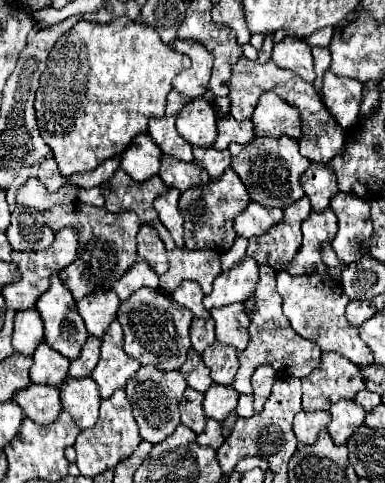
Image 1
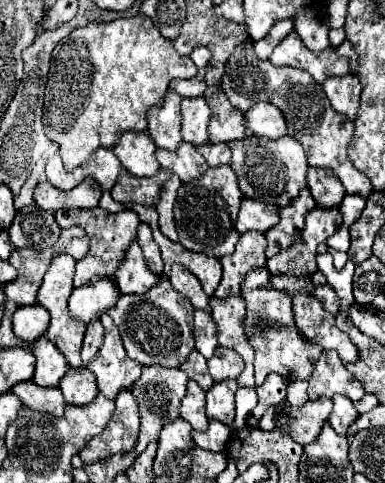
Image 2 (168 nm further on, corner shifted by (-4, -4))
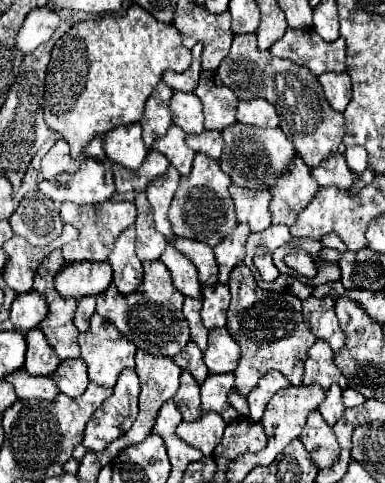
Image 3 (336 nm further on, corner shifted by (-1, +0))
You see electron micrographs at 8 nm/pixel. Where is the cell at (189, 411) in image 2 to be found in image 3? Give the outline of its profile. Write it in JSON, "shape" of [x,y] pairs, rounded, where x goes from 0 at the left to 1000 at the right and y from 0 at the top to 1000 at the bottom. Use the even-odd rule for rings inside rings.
{"shape":[[[488,768],[468,776],[468,805],[452,818],[452,834],[468,847],[478,872],[509,872],[530,851],[519,843],[519,797]]]}

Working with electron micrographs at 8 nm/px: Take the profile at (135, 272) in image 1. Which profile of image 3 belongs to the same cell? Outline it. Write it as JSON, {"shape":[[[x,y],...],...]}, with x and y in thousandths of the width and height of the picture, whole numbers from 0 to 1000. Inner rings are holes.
{"shape":[[[348,466],[322,474],[301,491],[296,516],[281,532],[281,545],[296,557],[296,590],[312,598],[312,607],[353,602],[369,582],[369,545],[348,524],[348,491],[353,491]]]}

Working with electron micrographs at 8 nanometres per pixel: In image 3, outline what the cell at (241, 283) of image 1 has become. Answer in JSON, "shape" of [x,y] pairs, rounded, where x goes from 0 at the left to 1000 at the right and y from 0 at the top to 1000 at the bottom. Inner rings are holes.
{"shape":[[[623,462],[582,499],[571,499],[571,507],[556,511],[556,528],[561,528],[566,553],[571,553],[571,573],[566,573],[566,582],[571,582],[577,590],[592,586],[597,561],[603,561],[618,545],[629,545],[629,536],[634,536],[634,503],[639,503],[644,482],[649,482],[644,466]]]}

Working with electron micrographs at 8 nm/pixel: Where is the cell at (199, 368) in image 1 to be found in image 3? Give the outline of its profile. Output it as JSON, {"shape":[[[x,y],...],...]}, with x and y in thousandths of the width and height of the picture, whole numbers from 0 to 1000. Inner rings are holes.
{"shape":[[[499,706],[457,739],[447,739],[447,743],[452,743],[452,752],[462,760],[494,768],[514,793],[525,793],[540,781],[540,760],[525,747],[525,727]]]}

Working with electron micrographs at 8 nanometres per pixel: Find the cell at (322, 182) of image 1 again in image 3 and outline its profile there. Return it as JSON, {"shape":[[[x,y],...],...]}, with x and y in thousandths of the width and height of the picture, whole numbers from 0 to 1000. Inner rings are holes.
{"shape":[[[862,317],[847,333],[836,333],[826,346],[810,350],[810,366],[826,375],[831,387],[878,387],[878,391],[904,391],[919,371],[925,358],[899,342],[894,321],[888,317]]]}

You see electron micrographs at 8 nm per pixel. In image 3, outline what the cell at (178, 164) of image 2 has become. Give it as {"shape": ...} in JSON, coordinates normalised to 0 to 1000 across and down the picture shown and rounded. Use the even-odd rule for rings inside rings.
{"shape":[[[447,259],[431,280],[410,284],[395,300],[395,308],[416,313],[421,321],[436,325],[436,333],[473,358],[494,358],[499,350],[499,333],[504,333],[504,313],[488,308],[483,292],[478,292],[478,271],[457,259]]]}

